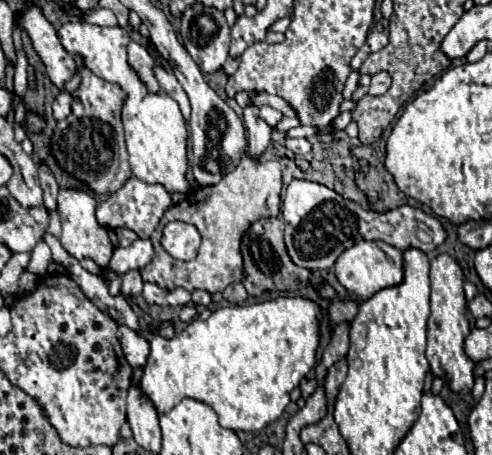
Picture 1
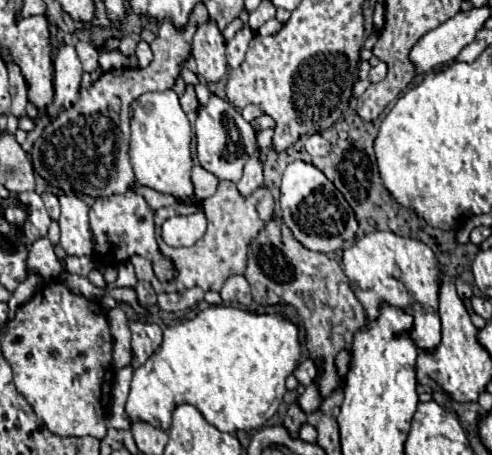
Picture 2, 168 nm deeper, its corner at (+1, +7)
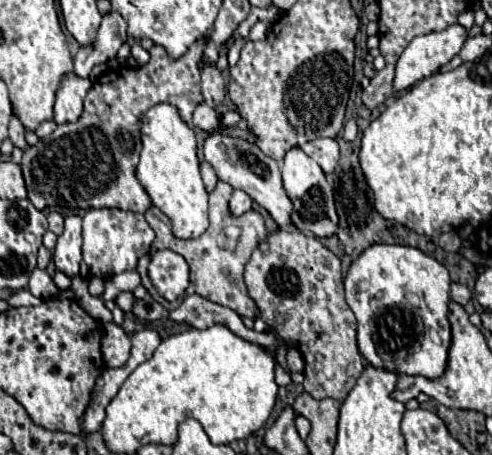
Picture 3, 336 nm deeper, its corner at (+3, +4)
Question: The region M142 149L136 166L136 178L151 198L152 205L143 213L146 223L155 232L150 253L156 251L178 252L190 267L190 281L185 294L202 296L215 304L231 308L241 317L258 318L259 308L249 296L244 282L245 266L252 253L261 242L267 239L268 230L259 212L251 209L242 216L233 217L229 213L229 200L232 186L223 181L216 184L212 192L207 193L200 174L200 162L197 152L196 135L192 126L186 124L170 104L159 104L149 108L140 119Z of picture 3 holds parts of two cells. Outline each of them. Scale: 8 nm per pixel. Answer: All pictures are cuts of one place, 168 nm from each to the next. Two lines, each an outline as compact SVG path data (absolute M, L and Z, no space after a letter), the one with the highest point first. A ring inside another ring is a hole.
M170 104L149 108L140 119L142 149L136 178L151 198L152 205L171 220L175 237L185 240L201 236L209 227L209 193L200 174L196 135Z
M223 181L216 184L215 189L208 197L208 220L209 227L197 238L185 240L174 236L171 220L158 208L151 205L143 213L146 223L155 232L150 253L156 251L178 252L185 258L190 267L190 281L185 294L192 293L202 296L215 304L231 308L241 317L258 318L259 308L249 296L247 285L244 282L245 266L250 260L252 253L259 247L261 242L267 239L268 230L259 212L251 209L242 216L233 217L229 213L229 200L232 195L232 186Z

